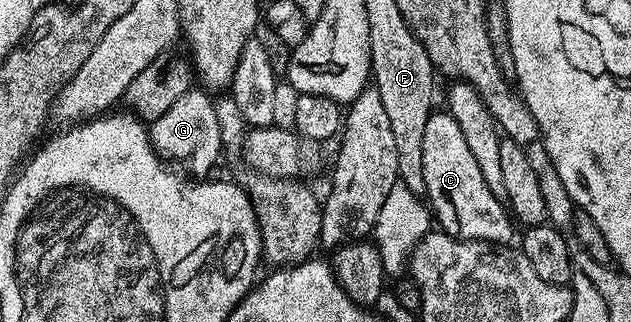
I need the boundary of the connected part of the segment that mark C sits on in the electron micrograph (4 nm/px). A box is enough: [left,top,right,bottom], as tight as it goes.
[423,113,514,245]

